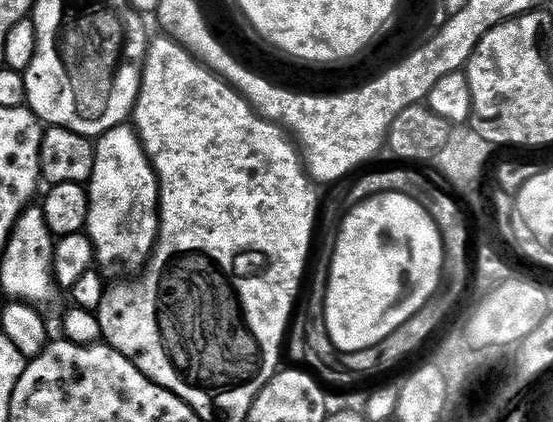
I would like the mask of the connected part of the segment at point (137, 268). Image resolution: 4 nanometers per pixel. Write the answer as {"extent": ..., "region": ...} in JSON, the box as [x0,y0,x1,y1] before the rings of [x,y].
{"extent":[85,126,159,281],"region":[[[134,126],[114,127],[99,136],[87,196],[91,204],[85,233],[91,238],[104,280],[123,281],[126,275],[138,276],[159,240],[159,178]]]}

